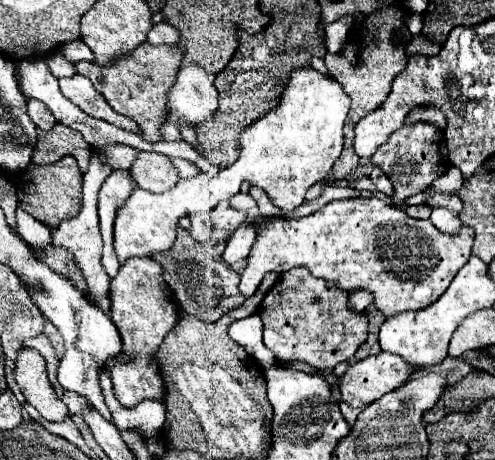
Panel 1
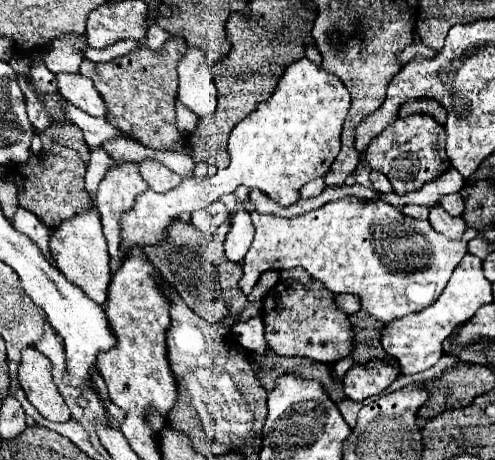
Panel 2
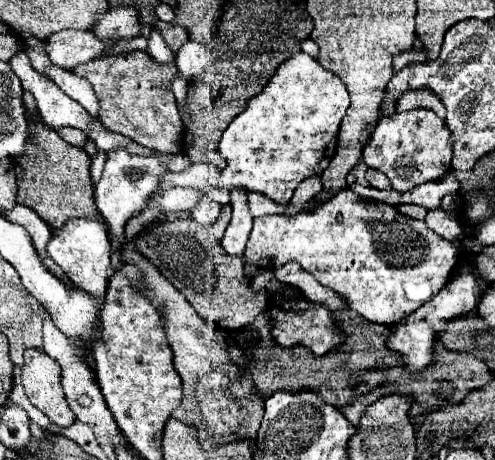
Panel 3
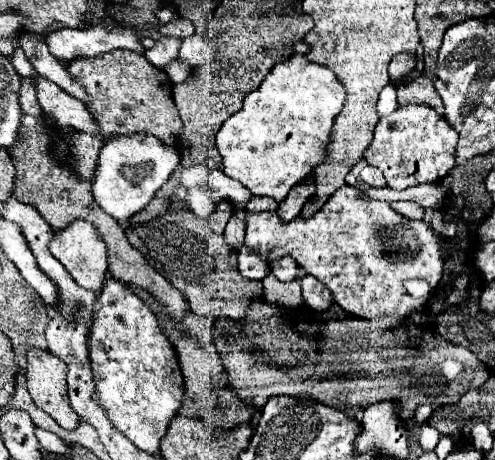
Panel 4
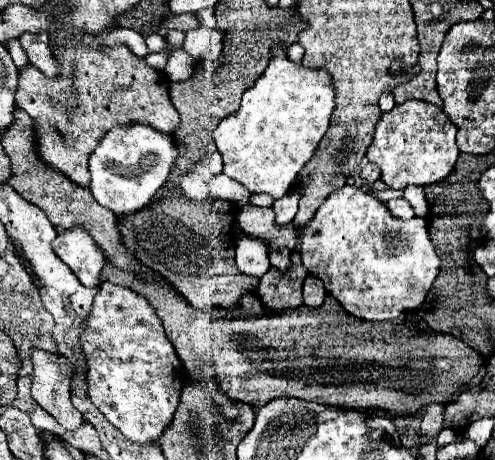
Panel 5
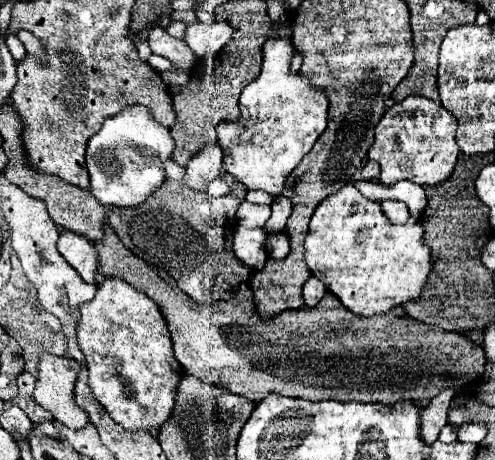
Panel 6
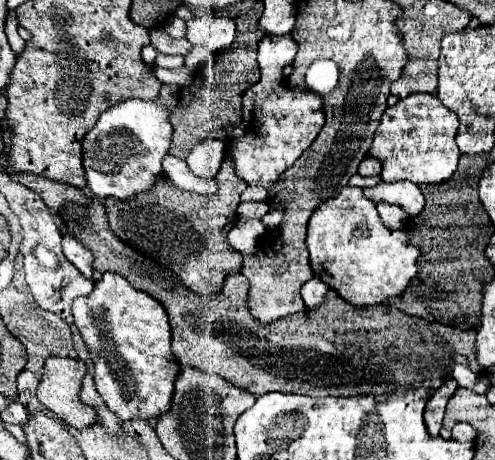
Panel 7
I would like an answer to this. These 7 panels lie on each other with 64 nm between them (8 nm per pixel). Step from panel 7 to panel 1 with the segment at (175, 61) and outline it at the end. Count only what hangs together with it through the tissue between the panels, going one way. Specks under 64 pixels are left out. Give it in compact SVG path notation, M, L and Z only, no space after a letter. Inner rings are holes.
M156 24L150 32L148 32L148 42L150 44L178 44L178 34L176 28L172 28L170 24Z

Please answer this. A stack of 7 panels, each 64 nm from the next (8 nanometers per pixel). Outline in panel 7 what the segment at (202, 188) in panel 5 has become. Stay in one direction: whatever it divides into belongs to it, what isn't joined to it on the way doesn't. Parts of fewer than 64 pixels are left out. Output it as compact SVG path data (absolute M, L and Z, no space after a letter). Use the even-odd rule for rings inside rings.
M208 138L208 140L196 144L196 148L192 148L192 152L186 158L190 170L200 178L208 178L208 180L216 178L216 174L220 170L224 146L226 144L218 138Z

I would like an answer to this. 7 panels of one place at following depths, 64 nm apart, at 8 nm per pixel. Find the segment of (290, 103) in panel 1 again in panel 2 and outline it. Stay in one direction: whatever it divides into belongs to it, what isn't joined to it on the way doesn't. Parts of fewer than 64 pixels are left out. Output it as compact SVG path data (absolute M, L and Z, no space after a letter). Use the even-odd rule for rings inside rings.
M308 58L292 62L278 78L270 98L260 102L256 110L232 128L226 148L230 166L226 170L218 170L216 176L198 184L196 180L184 180L164 194L146 190L136 198L134 208L122 216L122 250L130 252L132 248L158 244L178 214L202 210L238 186L258 188L282 206L298 202L298 190L312 178L324 176L338 156L340 132L348 108L350 96L338 76Z

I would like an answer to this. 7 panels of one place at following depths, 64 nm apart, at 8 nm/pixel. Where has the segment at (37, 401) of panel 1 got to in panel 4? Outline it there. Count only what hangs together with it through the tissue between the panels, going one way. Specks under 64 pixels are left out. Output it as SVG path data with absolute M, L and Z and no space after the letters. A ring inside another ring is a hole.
M40 348L28 350L28 392L38 408L50 414L62 428L72 430L80 424L80 416L72 412L66 394L66 372L68 366L64 360L52 356L50 352L42 352Z

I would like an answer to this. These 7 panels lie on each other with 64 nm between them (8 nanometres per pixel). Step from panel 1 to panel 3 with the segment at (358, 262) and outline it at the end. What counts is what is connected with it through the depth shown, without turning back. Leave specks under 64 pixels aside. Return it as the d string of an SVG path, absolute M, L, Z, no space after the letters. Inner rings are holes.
M350 188L340 190L336 196L326 200L320 208L312 212L298 212L296 216L278 216L266 214L254 218L254 226L244 250L244 258L258 268L276 268L290 260L296 260L306 272L310 272L322 286L334 290L344 298L348 308L368 322L376 324L394 324L410 316L420 304L426 304L436 296L458 258L458 242L448 242L432 232L422 220L412 220L400 214L394 206L384 202L372 202L360 198Z

